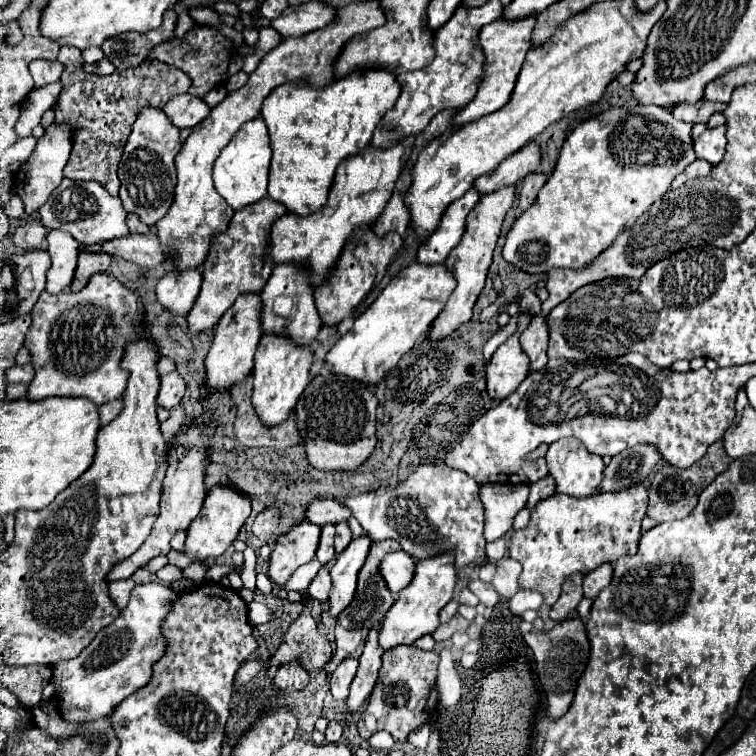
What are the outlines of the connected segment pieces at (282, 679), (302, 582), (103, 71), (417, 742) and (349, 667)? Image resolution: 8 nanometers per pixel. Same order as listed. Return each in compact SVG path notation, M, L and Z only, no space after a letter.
M291 661L279 667L273 683L281 691L299 691L309 683L309 673L297 661Z
M313 559L313 561L301 565L301 567L289 577L289 581L287 581L285 587L307 587L307 585L311 583L311 579L317 575L317 571L319 571L319 561Z
M101 59L101 61L97 61L97 63L93 63L93 65L89 65L89 63L85 63L85 67L83 67L87 73L91 73L91 75L109 75L109 73L113 73L115 71L115 67L107 61L107 59Z
M423 725L421 729L417 729L417 731L413 731L409 735L409 743L413 747L425 747L427 741L429 741L429 735L431 735L431 727L429 725Z
M347 657L333 673L331 673L331 683L329 683L329 689L331 689L331 695L335 701L345 701L347 695L349 695L349 685L357 673L357 665L359 661L355 657Z

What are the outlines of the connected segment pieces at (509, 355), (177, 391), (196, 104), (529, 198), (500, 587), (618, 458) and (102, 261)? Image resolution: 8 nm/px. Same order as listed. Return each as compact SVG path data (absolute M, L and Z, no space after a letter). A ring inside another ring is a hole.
M521 313L517 319L517 331L499 345L499 349L493 353L493 359L487 365L487 395L491 399L505 399L509 397L521 381L527 377L529 359L525 353L521 353L521 345L517 337L527 329L529 325L529 313Z
M177 371L161 377L161 387L157 395L157 405L163 409L173 409L185 395L185 381Z
M189 93L173 97L163 107L163 113L171 119L171 123L177 129L187 129L187 127L193 129L197 123L201 123L209 115L209 111L211 111L211 107L203 99L193 97Z
M531 173L523 179L521 191L519 191L519 209L521 209L521 213L525 209L529 209L529 205L533 205L533 201L537 199L537 193L545 185L545 181L547 181L547 177L541 175L541 173Z
M503 557L497 561L497 573L493 577L493 587L497 589L497 593L501 597L509 599L517 593L519 573L521 573L521 565L517 561L513 561L511 557Z
M637 445L633 449L621 451L605 467L599 491L621 491L637 485L651 473L653 465L659 461L661 455L653 449L653 445Z
M83 251L79 255L79 265L75 269L75 277L73 277L71 289L77 293L77 291L81 291L87 285L91 275L95 275L95 273L109 273L109 263L111 263L111 257L107 253Z

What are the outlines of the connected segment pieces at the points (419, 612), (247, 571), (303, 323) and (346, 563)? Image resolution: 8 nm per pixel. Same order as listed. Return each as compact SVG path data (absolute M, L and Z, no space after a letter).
M453 551L435 555L431 559L417 561L413 581L399 593L399 599L393 603L393 607L385 615L385 621L383 621L383 627L379 633L381 647L391 649L401 643L409 645L415 639L433 633L439 627L439 611L453 597L455 583L457 583L457 571L455 571L455 553Z
M247 547L243 554L244 563L240 571L240 577L243 581L243 589L252 591L254 590L256 584L257 573L255 562L257 560L257 555L256 552L250 547Z
M281 263L273 269L265 289L261 291L263 297L263 331L273 333L289 333L297 343L309 345L315 341L321 329L321 317L317 313L313 301L313 287L309 281L309 269L305 265L295 263Z
M367 535L355 537L349 543L349 547L339 553L335 565L331 567L331 579L333 579L333 587L329 595L331 615L337 617L351 603L357 585L357 573L365 563L369 547L371 547L371 539Z

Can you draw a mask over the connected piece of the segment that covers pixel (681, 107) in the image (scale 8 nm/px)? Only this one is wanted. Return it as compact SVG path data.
M703 99L697 103L679 103L671 111L677 119L689 121L695 125L695 123L707 123L713 113L723 113L725 107L727 107L725 103L711 103L711 101Z

